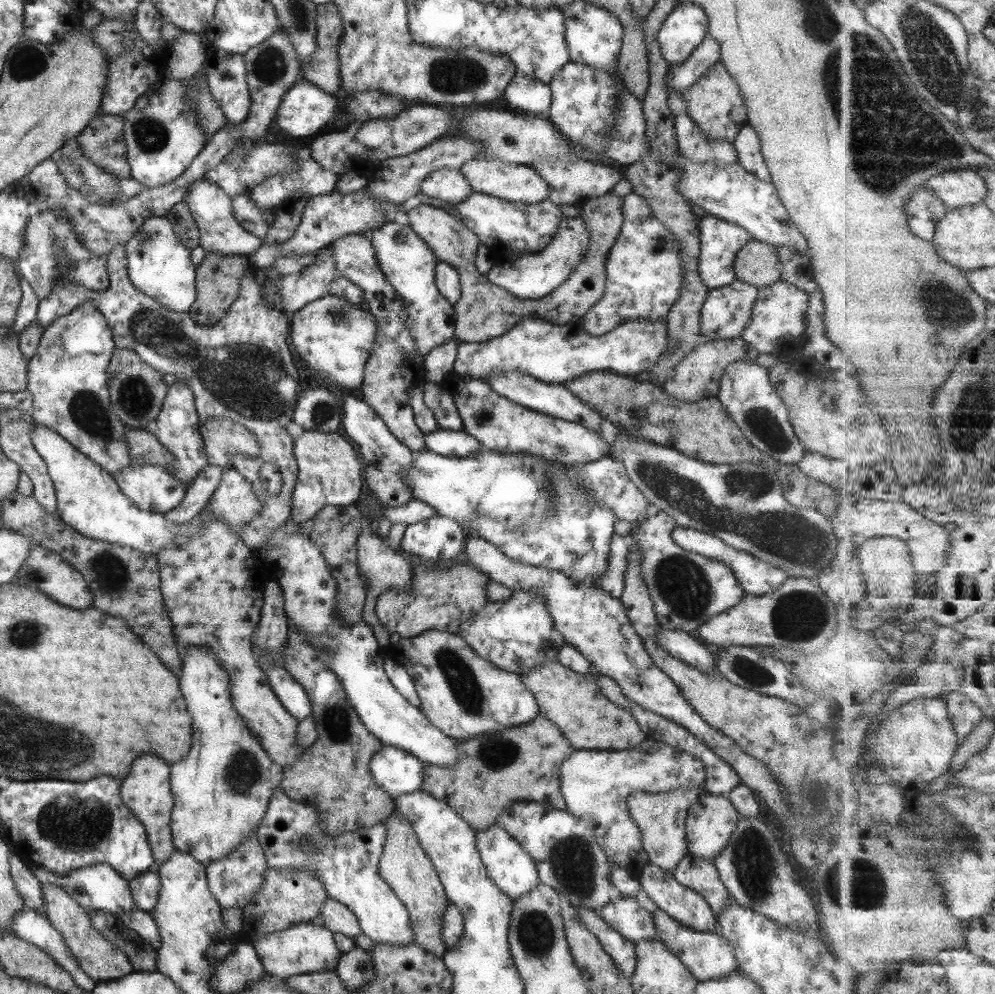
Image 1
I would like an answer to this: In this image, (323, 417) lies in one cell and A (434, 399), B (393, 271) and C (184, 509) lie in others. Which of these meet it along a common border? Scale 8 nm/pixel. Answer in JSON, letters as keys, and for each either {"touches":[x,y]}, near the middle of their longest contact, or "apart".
{"A":"apart","B":"apart","C":"apart"}

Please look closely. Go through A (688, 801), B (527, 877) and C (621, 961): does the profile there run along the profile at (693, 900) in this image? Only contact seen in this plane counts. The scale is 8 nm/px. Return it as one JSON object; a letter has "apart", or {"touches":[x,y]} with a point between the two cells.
{"A":{"touches":[659,867]},"B":"apart","C":"apart"}

